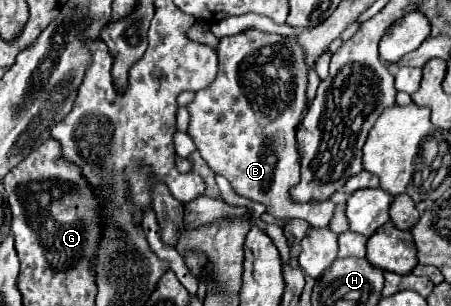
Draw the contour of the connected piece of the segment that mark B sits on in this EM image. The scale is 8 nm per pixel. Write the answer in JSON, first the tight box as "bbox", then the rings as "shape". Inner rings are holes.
{"bbox":[188,28,336,226],"shape":[[[250,28],[236,36],[220,38],[216,46],[218,54],[218,76],[216,80],[196,92],[194,102],[188,104],[190,110],[190,128],[188,134],[194,138],[200,156],[208,162],[208,166],[224,176],[232,188],[256,202],[266,206],[268,214],[276,218],[288,216],[316,216],[316,226],[328,226],[334,216],[336,204],[296,204],[290,198],[290,188],[300,180],[300,156],[296,150],[296,128],[300,124],[302,112],[306,108],[306,88],[308,88],[308,72],[306,56],[298,42],[288,40],[280,34],[260,32]]]}

